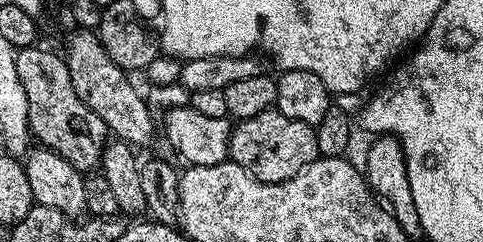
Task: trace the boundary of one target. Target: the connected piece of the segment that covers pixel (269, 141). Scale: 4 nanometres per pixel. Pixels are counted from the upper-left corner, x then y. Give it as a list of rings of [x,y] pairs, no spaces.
[[[275,108],[258,112],[258,116],[239,119],[233,125],[228,157],[258,180],[285,182],[298,176],[298,172],[320,157],[316,127],[302,124],[302,120],[290,120],[290,116],[282,116],[282,112]]]

